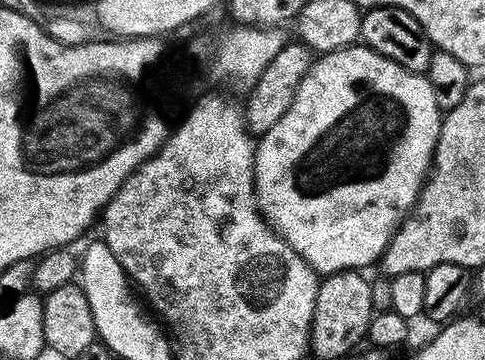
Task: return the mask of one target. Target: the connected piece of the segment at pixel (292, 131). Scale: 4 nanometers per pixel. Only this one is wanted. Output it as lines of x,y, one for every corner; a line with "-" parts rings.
366,45
320,54
307,70
307,76
301,81
293,97
293,105
289,105
285,117
281,117
281,121
277,121
277,125
273,125
273,129
269,129
269,133
265,133
258,140
255,151
255,189
259,197
259,209
272,229
320,276
332,275
334,271
367,269
370,263
372,266
383,254
392,233
419,198
419,192
422,191
433,166
440,122
441,112
437,97
433,97
433,89
426,74
406,71
401,65
378,55

